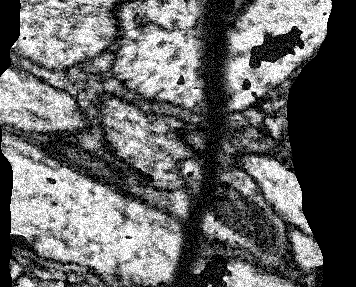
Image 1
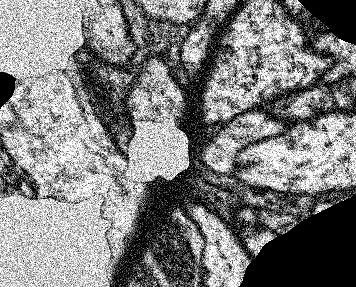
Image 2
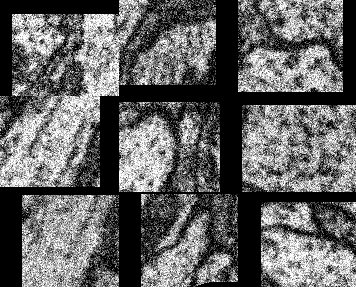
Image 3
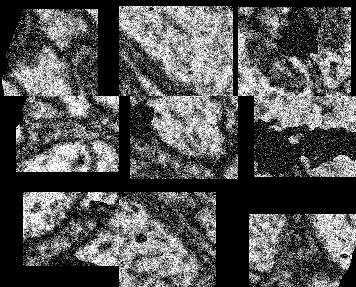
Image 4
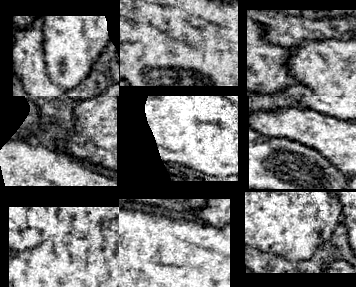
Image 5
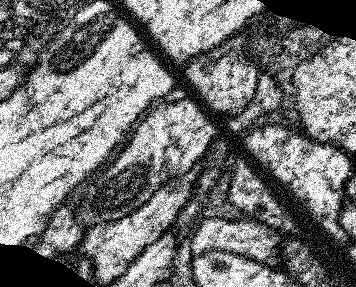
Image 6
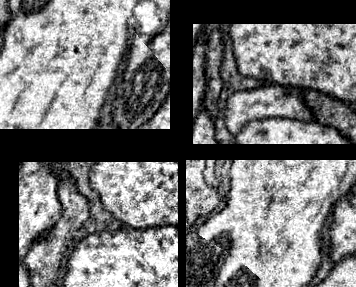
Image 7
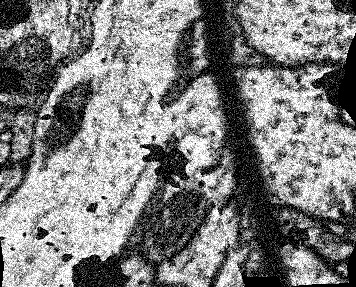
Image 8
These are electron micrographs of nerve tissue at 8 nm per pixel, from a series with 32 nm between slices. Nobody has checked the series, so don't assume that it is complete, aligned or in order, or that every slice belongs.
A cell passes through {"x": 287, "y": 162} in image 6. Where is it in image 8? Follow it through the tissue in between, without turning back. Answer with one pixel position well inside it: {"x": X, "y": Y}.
{"x": 269, "y": 134}

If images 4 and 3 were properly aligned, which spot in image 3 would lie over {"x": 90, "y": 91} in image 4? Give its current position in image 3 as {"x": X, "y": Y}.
{"x": 163, "y": 229}

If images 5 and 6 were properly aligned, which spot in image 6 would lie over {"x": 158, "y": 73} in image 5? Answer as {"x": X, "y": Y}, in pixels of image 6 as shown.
{"x": 105, "y": 27}

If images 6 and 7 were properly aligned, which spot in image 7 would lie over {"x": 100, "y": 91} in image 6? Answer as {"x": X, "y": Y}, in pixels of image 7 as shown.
{"x": 81, "y": 13}

